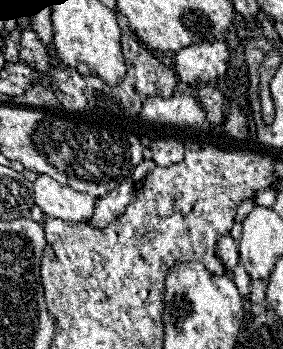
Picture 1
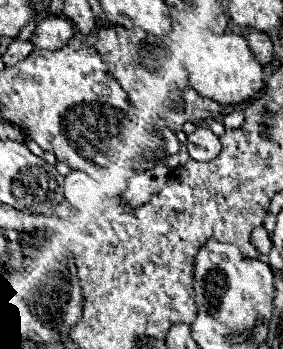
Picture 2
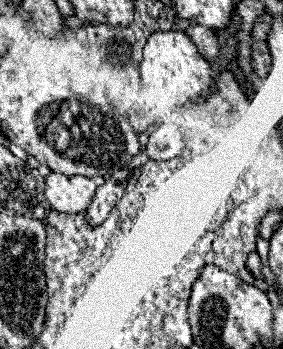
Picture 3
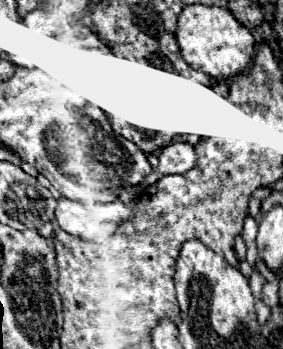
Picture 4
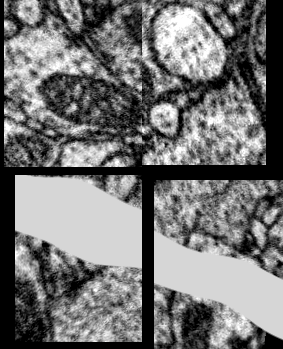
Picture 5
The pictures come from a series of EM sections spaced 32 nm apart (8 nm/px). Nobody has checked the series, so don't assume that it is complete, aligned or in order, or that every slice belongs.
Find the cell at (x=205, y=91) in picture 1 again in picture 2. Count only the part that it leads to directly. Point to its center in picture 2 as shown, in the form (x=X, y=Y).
(x=262, y=45)

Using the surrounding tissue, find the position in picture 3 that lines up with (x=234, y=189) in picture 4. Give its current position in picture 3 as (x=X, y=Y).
(x=245, y=212)

